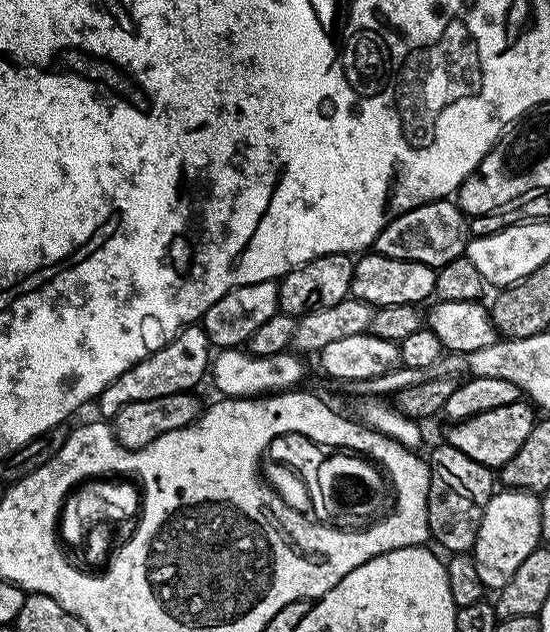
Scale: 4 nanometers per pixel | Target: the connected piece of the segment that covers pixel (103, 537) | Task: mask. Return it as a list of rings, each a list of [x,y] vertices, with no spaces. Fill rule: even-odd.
[[[110,471],[85,474],[62,491],[59,513],[54,516],[54,540],[58,554],[67,565],[84,575],[100,575],[116,557],[119,549],[134,543],[135,507],[121,503],[123,481],[115,481]]]

